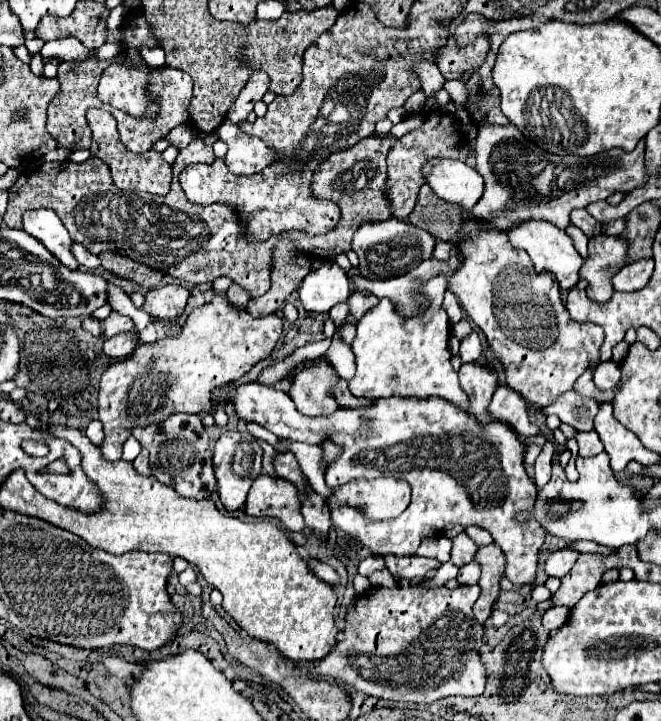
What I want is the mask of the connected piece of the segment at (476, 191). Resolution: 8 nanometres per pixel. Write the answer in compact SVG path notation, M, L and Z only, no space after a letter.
M429 160L423 166L423 174L439 198L457 204L467 212L471 212L485 190L483 176L471 164L459 160Z

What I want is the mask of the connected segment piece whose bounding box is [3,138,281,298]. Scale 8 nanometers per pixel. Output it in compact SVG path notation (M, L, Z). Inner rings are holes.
M195 138L187 148L183 148L179 152L177 162L173 164L173 184L171 184L169 194L167 196L149 196L149 198L141 198L141 196L137 196L137 192L117 190L111 180L111 172L109 172L107 164L103 164L99 158L89 158L81 164L75 164L71 160L47 162L35 170L21 172L17 182L9 188L9 206L7 206L3 222L7 228L23 230L23 212L35 210L35 208L53 208L59 214L59 218L63 220L65 228L69 230L71 240L77 244L83 244L91 254L101 254L101 252L123 254L135 262L143 262L143 264L147 264L155 270L161 270L173 278L187 280L193 284L211 282L217 276L227 276L233 282L237 282L241 288L245 288L251 298L259 298L269 288L271 246L275 246L275 242L279 242L281 236L269 238L265 242L247 242L243 238L245 224L239 218L239 212L235 212L235 208L231 208L227 204L203 206L203 204L193 204L187 200L183 188L179 186L181 170L195 162L213 164L213 160L215 160L213 148ZM117 220L123 224L123 230L117 230Z

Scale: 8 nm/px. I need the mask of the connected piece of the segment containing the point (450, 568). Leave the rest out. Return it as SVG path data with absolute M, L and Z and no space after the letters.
M445 562L439 570L437 570L437 576L431 580L431 582L427 582L429 586L433 584L433 586L443 586L447 580L451 580L451 578L457 578L457 574L459 574L459 568L453 564L453 562Z

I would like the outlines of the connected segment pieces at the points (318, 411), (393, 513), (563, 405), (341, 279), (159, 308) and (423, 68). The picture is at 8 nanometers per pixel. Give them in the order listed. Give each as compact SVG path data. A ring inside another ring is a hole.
M323 360L315 364L315 368L303 368L303 372L295 376L295 384L289 388L289 396L297 410L307 416L323 416L327 412L335 412L337 404L331 400L331 396L327 396L327 388L331 388L335 380L339 380L339 376Z
M391 476L374 480L353 479L347 486L335 490L327 500L329 508L351 506L358 508L369 522L381 522L397 518L411 500L411 488L403 479Z
M573 390L565 392L555 402L539 408L539 412L543 416L555 414L561 422L573 426L579 432L593 430L593 420L595 420L597 410L599 410L599 404L595 400L585 398L585 396L577 396Z
M323 262L317 270L309 272L299 286L299 298L307 312L329 312L335 304L345 302L349 296L349 276L335 262Z
M167 284L161 288L153 288L145 296L143 310L149 312L155 320L159 320L167 330L171 330L181 318L185 304L190 297L190 291L175 284Z
M423 62L423 64L417 64L417 76L421 78L421 88L423 88L423 92L425 92L427 98L433 98L435 92L441 90L443 84L447 82L447 80L441 76L441 72L437 70L437 66L425 64L425 62Z

